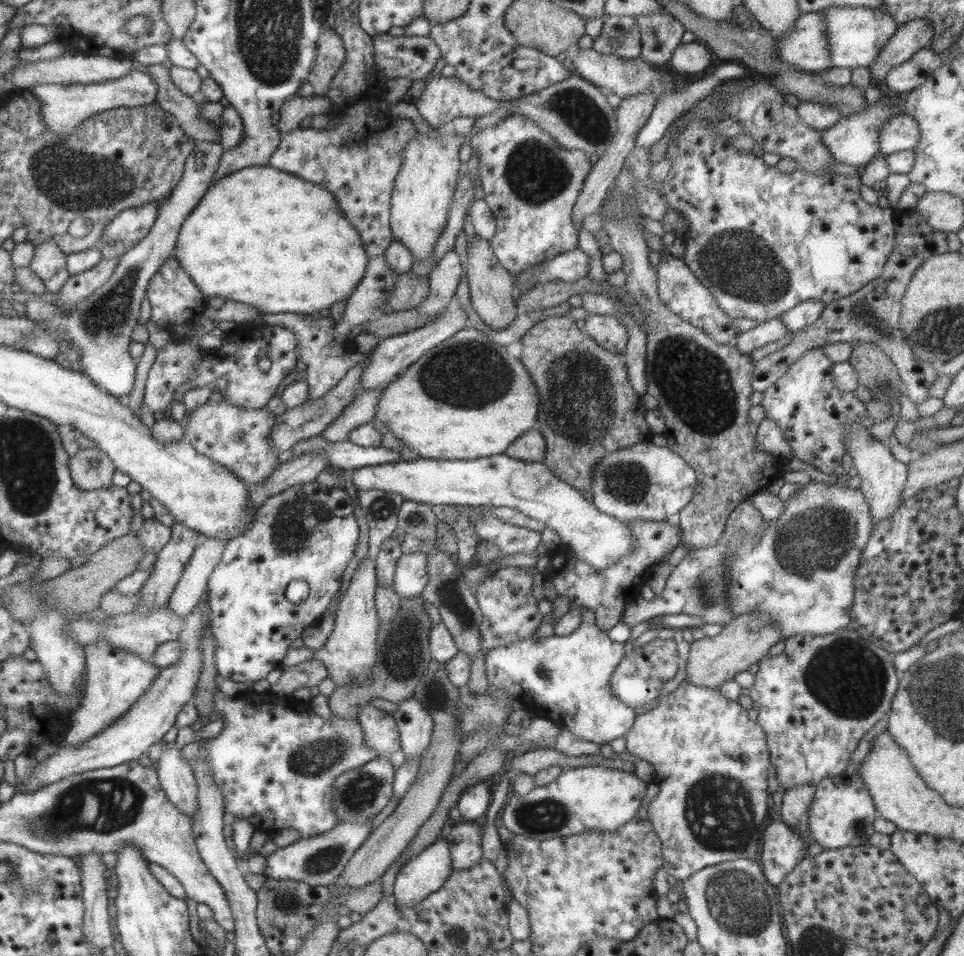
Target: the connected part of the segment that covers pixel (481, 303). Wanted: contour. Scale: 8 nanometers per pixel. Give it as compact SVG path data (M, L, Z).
M475 236L470 244L467 243L466 251L466 282L471 308L475 310L483 324L489 326L491 330L503 330L510 322L513 322L517 314L512 298L515 288L513 275L496 262L488 240Z

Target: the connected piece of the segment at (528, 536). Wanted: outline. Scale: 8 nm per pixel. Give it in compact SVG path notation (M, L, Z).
M485 514L484 521L479 518L477 522L473 522L473 527L480 540L486 540L499 548L501 556L531 554L541 542L541 532L499 522L491 514Z

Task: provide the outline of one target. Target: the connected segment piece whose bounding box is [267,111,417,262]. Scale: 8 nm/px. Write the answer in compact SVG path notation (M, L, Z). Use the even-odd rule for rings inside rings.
M327 111L326 115L337 127L312 128L308 125L305 129L298 127L291 132L281 134L279 145L267 164L307 182L325 187L337 203L338 210L359 235L369 262L383 254L392 241L389 211L393 181L401 166L401 153L417 132L412 121L406 117L393 116L392 113L383 113L380 118L374 118L371 116L371 112Z

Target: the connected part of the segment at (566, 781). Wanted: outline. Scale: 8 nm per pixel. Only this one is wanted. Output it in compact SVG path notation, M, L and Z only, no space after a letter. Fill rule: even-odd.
M601 766L563 768L555 780L543 786L535 785L523 796L511 792L501 809L499 824L514 835L521 835L538 841L576 835L587 831L611 832L625 821L636 816L637 809L641 805L641 799L645 796L646 786L647 783L635 778L634 773L607 769Z

